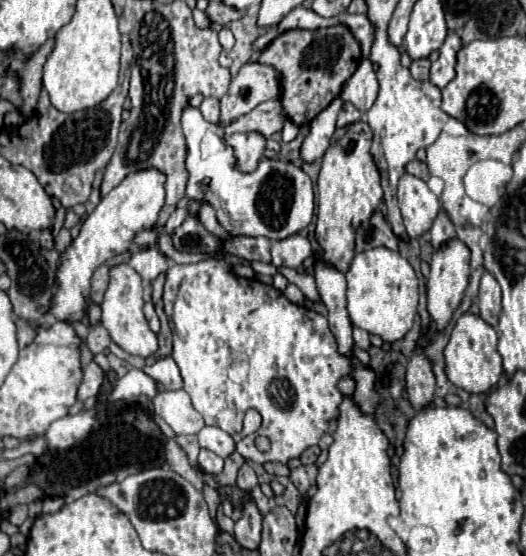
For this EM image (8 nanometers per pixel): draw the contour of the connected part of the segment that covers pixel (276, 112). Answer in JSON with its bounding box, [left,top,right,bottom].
[224,98,286,138]

